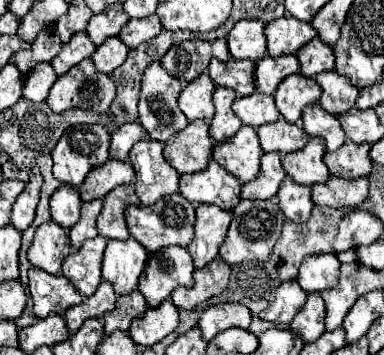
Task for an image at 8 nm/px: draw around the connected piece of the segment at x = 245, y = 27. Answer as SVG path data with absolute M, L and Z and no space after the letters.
M256 19L238 21L228 35L228 47L234 59L264 59L268 55L264 23L258 23Z

